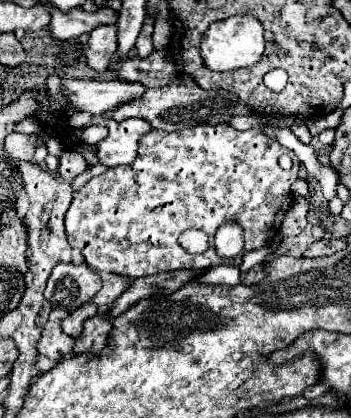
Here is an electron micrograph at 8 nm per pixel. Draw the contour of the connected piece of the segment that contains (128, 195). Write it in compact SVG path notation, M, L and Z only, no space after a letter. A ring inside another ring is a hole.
M219 123L215 127L199 125L173 133L153 129L139 143L139 155L131 165L113 167L85 183L79 191L75 191L73 203L65 215L67 239L73 247L81 249L91 269L117 273L133 279L173 269L199 271L215 265L239 267L243 255L235 259L217 257L213 247L213 237L217 229L227 221L235 221L237 225L241 225L245 231L245 253L269 243L279 233L281 221L293 203L291 183L297 179L297 171L297 155L285 149L277 139L265 135L261 129L237 131L229 123ZM285 153L293 159L293 169L289 171L279 167L279 157ZM187 229L201 229L209 235L209 249L205 251L205 259L197 259L179 245L179 235Z

